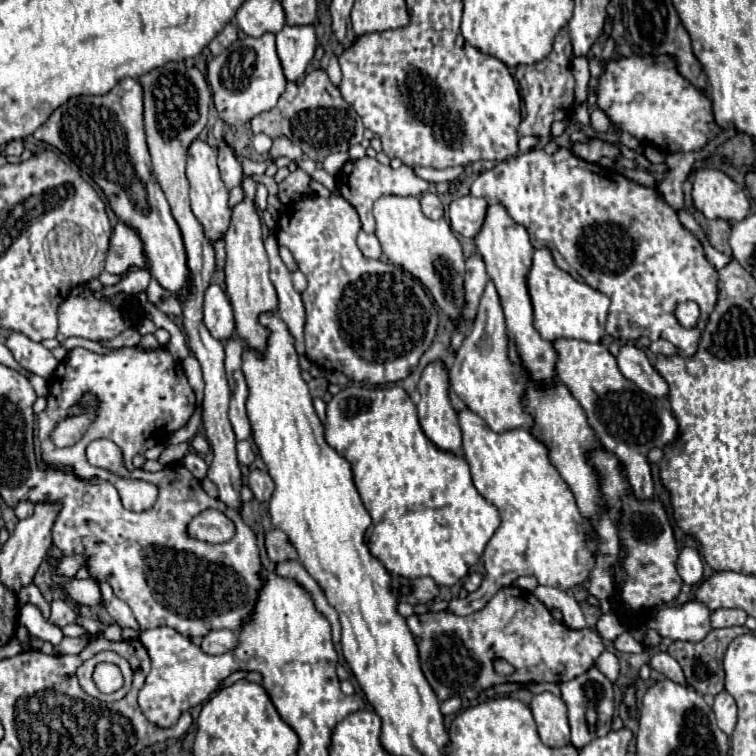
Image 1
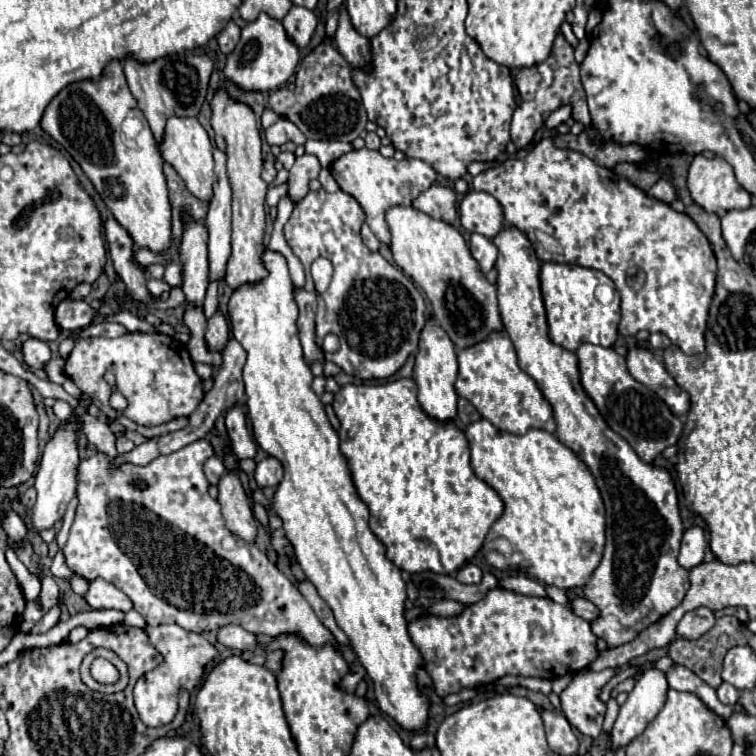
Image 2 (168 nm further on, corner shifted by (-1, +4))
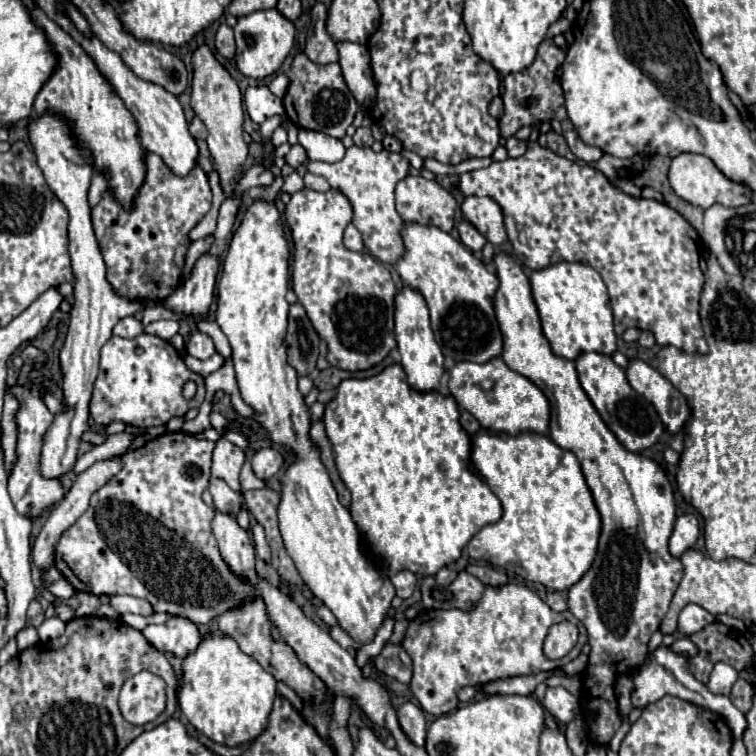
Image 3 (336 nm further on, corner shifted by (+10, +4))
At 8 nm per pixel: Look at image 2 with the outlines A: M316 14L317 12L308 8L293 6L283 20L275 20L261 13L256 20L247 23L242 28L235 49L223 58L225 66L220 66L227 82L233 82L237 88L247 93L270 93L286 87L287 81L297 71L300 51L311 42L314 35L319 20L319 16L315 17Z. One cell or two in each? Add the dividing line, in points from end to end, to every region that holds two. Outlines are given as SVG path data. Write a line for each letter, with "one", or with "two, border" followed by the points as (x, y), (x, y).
A: two, border (280, 20), (286, 36), (299, 51)

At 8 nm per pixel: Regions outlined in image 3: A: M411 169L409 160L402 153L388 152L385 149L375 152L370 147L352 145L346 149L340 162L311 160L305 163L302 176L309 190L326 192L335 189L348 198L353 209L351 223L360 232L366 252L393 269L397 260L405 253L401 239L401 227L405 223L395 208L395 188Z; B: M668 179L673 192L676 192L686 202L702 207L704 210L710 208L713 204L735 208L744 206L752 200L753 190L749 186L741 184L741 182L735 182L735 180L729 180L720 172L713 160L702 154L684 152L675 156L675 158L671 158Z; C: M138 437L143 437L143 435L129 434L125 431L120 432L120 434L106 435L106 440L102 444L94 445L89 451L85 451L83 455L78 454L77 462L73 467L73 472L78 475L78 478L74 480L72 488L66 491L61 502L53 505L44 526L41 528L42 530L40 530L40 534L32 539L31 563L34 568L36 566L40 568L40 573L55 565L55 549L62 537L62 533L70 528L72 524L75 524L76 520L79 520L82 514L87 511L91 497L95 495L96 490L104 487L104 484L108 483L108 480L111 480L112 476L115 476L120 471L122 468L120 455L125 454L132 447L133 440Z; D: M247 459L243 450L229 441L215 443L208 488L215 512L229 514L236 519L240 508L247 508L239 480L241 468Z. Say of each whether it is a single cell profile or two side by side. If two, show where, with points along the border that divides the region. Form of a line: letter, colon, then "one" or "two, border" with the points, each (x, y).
A: two, border (304, 171), (319, 174), (331, 188)
B: one
C: two, border (118, 457), (114, 455), (105, 459), (99, 459), (78, 475)
D: two, border (211, 477), (220, 477), (234, 490), (240, 491)

